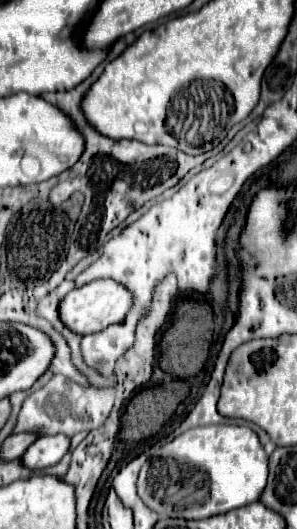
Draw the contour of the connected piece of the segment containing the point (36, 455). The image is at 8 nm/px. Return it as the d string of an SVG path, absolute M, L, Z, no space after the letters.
M64 434L40 436L22 456L28 468L48 468L60 462L60 458L70 450L70 438Z

